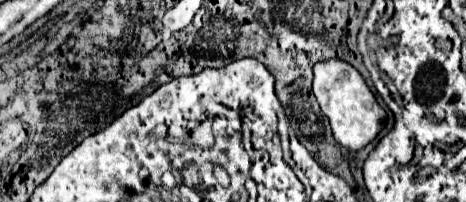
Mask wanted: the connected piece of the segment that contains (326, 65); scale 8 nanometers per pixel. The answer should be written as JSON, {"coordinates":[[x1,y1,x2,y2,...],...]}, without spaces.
{"coordinates":[[329,58,317,62,313,68,313,94,321,106,321,112,329,118,331,130,335,140,347,150,361,150,365,148,383,128,385,124,385,110,377,104,375,94,365,84,363,76,345,60]]}

